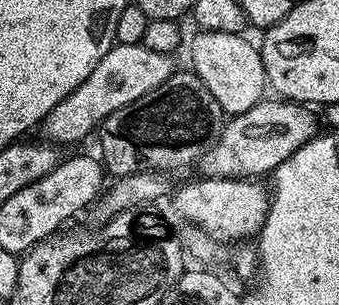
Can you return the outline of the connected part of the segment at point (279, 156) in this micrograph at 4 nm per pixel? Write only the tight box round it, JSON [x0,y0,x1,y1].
[199,99,319,179]

